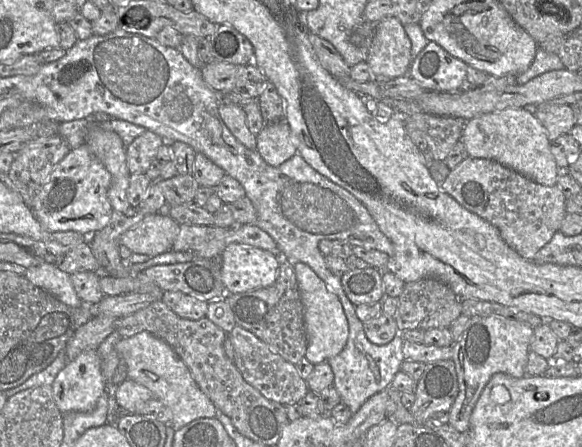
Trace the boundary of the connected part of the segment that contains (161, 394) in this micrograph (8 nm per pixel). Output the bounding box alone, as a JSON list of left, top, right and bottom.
[116,331,217,430]

